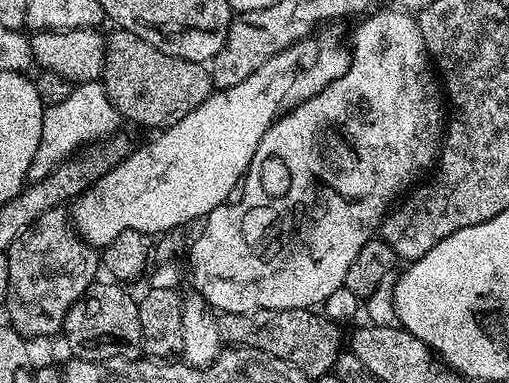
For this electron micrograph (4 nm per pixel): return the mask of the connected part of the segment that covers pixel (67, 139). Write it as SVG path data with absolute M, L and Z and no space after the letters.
M100 81L76 85L63 103L54 103L44 110L42 139L38 143L38 151L34 151L34 163L30 163L28 181L46 179L65 159L77 151L113 136L119 130L116 129L119 125L122 125L122 118L110 103Z

